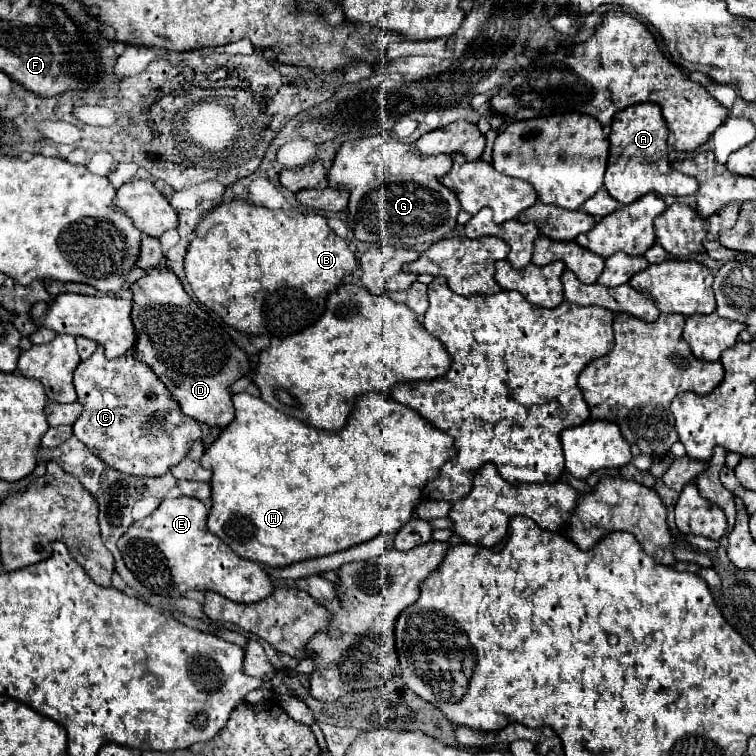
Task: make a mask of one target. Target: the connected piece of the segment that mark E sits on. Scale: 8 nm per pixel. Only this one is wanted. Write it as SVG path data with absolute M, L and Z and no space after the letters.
M192 497L164 499L152 515L148 515L142 521L134 521L130 525L130 529L118 539L118 549L122 553L126 567L134 573L136 579L140 579L140 583L144 587L148 587L152 593L164 595L164 597L178 599L178 597L184 597L186 591L190 591L190 589L214 591L236 603L258 603L258 601L264 601L266 597L270 597L274 593L274 585L272 585L268 573L264 571L264 567L238 557L220 537L216 537L214 533L208 531L206 519L208 519L208 509L202 501L196 501Z

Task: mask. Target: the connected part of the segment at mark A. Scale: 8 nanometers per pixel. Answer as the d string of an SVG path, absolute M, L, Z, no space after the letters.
M636 103L616 113L608 135L610 139L608 165L612 167L606 171L606 189L612 193L612 199L616 199L622 205L628 205L646 195L648 191L674 197L692 195L698 191L698 181L694 177L678 173L678 181L672 179L676 177L676 173L674 167L668 163L666 137L668 137L668 127L660 113L660 105L656 103Z

